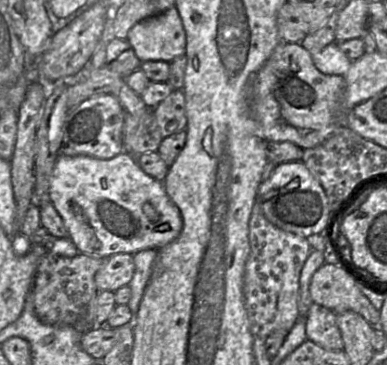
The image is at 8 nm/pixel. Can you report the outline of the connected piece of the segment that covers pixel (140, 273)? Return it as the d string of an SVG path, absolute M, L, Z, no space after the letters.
M144 249L133 254L135 272L131 282L128 284L131 289L131 298L127 303L133 315L136 315L139 310L145 288L152 274L157 251L155 249Z

